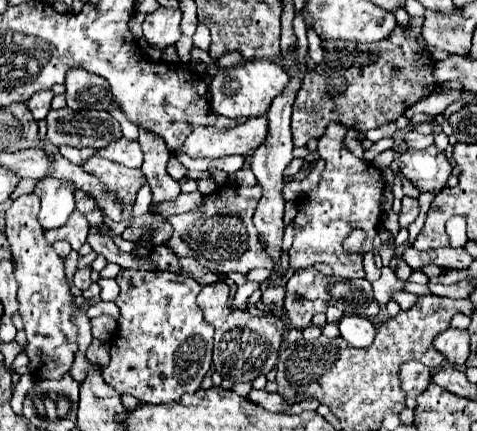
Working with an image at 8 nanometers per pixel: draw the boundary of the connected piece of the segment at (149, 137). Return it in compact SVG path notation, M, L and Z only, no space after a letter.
M141 128L139 130L139 144L141 144L141 150L145 154L141 170L147 176L147 182L149 182L151 192L153 192L151 208L161 204L161 202L177 198L181 194L181 188L179 188L179 182L175 182L167 174L167 162L171 158L171 152L165 146L163 138Z

